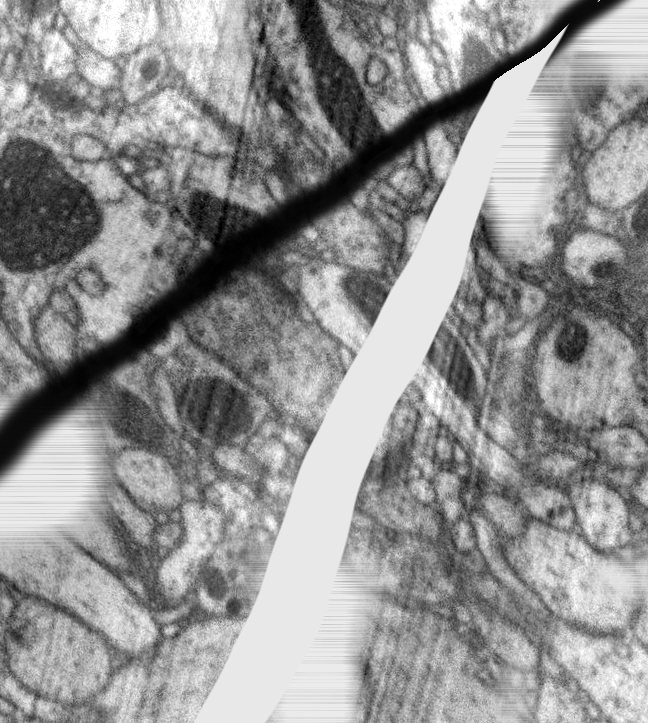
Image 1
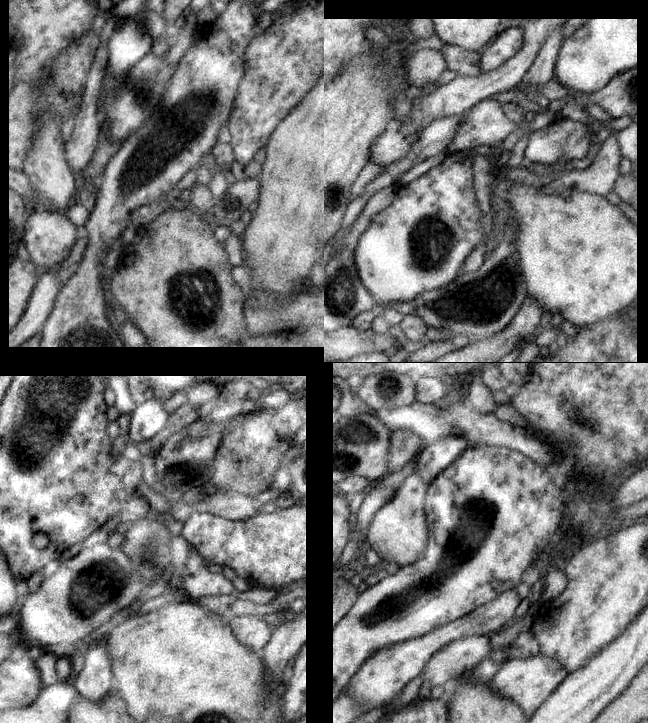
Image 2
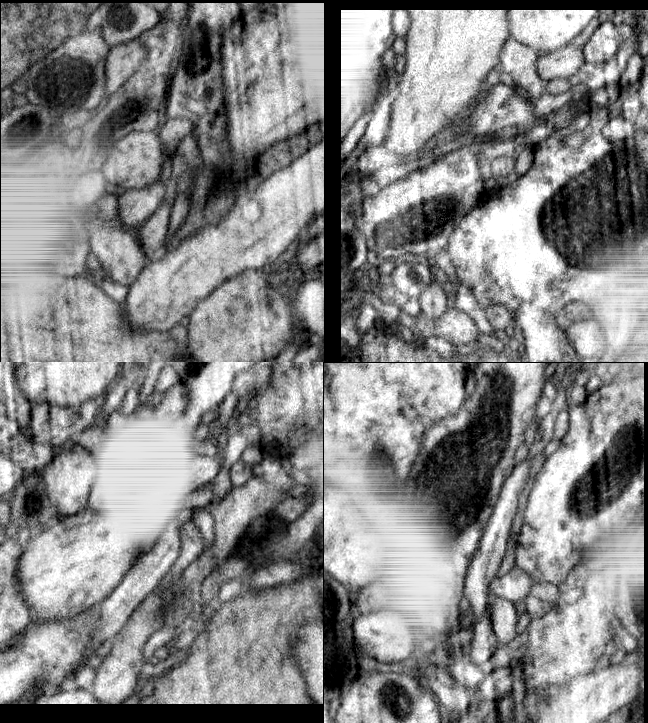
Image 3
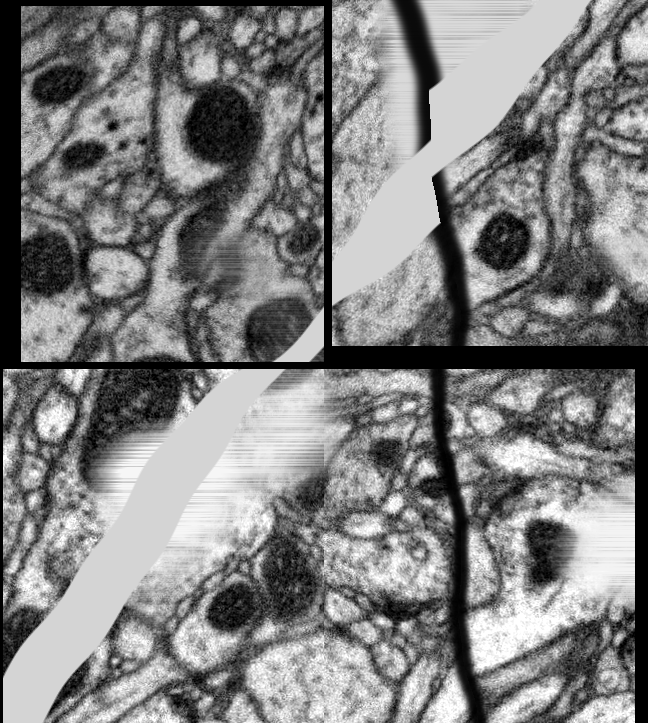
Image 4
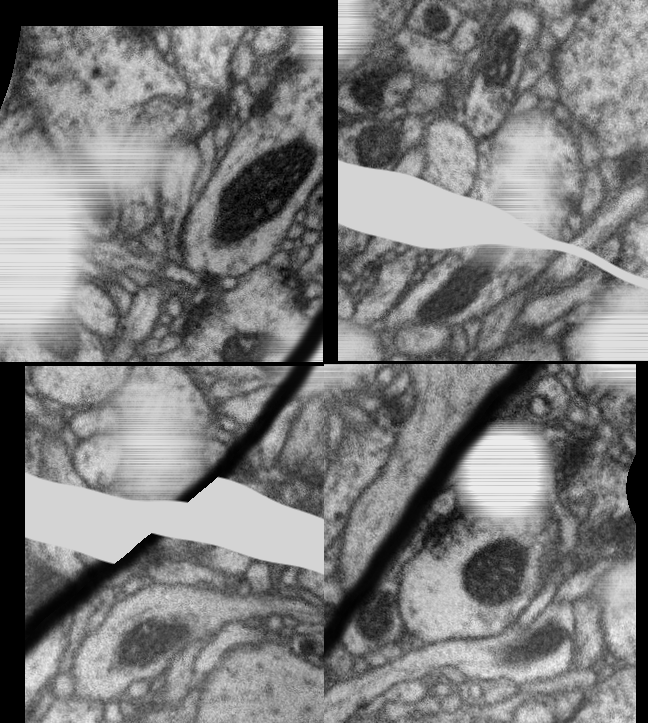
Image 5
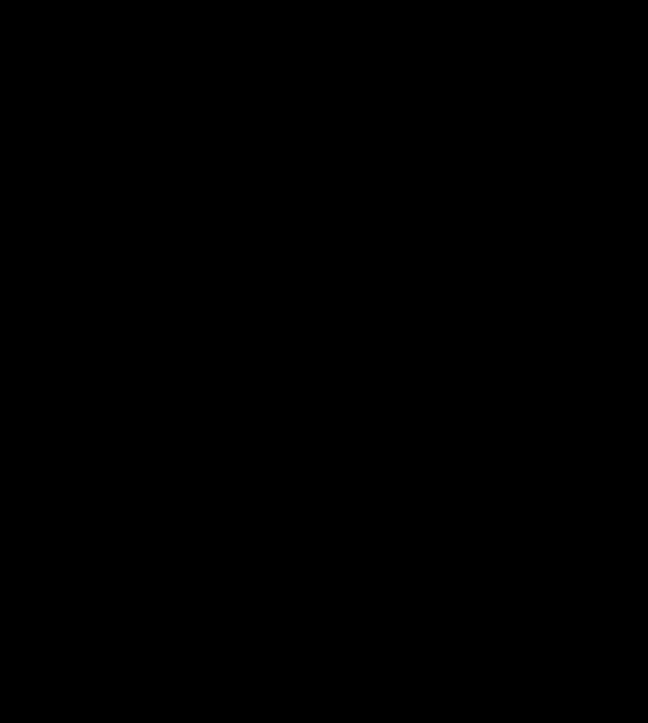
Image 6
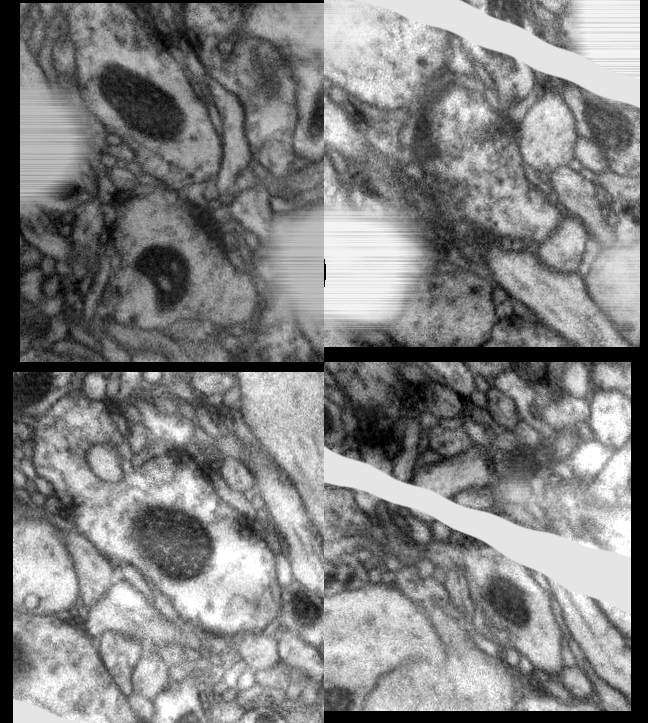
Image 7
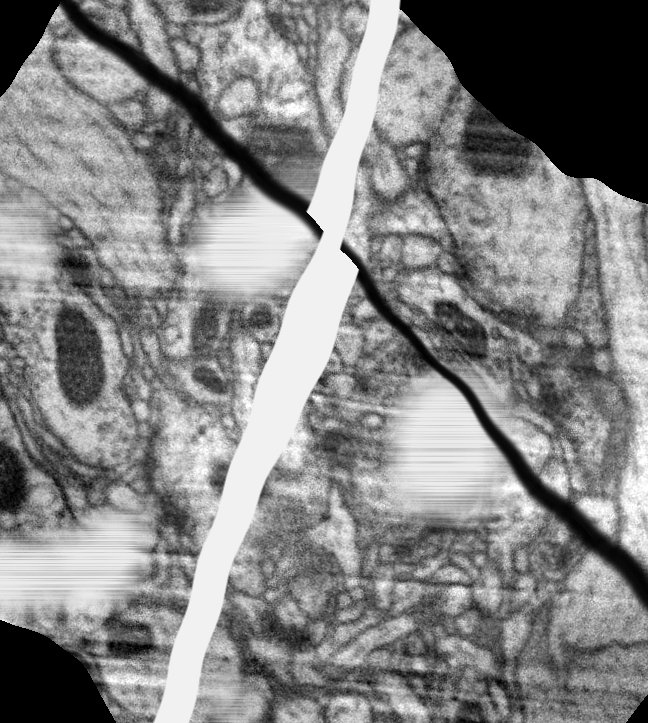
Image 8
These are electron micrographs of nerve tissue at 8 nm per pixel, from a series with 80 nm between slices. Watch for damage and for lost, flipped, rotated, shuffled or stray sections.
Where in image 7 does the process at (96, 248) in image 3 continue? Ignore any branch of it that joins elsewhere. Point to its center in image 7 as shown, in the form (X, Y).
(562, 252)

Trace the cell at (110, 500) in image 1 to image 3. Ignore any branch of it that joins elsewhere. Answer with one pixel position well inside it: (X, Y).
(136, 206)

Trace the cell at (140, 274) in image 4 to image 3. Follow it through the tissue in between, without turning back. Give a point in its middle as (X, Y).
(386, 636)

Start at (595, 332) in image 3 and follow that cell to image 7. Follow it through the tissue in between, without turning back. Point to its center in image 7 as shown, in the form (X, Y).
(150, 678)

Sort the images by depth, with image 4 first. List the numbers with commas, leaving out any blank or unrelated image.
4, 2, 5, 7, 8, 3, 1

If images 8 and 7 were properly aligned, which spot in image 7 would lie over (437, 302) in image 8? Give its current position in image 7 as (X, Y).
(184, 710)

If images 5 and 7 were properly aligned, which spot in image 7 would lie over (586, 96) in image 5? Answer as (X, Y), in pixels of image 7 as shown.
(407, 53)

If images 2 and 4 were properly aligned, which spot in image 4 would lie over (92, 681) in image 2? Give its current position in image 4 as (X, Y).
(238, 711)

